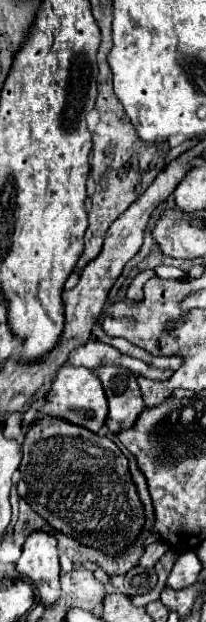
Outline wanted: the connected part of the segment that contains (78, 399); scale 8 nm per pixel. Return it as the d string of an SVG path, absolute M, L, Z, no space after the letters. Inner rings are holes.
M62 366L56 372L56 376L52 380L52 386L46 392L44 398L46 398L46 404L34 416L36 422L42 420L44 416L50 416L50 418L66 420L66 422L76 424L76 426L84 426L84 428L88 428L92 432L98 432L104 426L104 420L106 420L106 414L108 414L108 404L106 404L100 380L88 368Z

